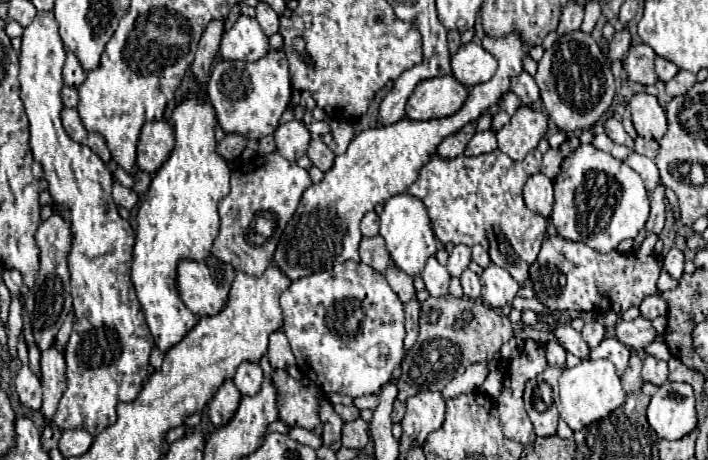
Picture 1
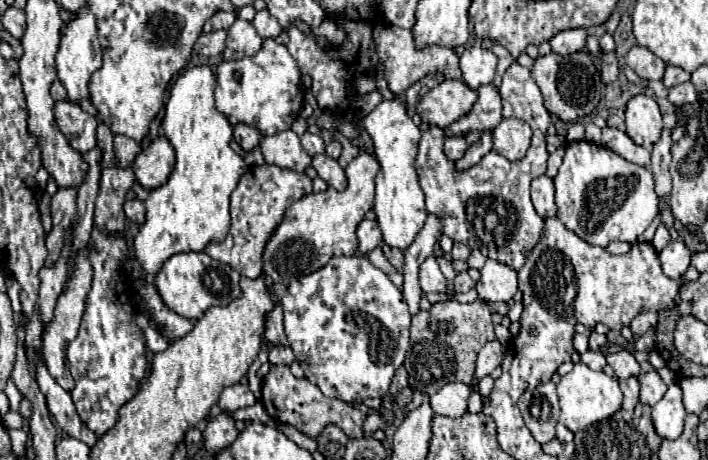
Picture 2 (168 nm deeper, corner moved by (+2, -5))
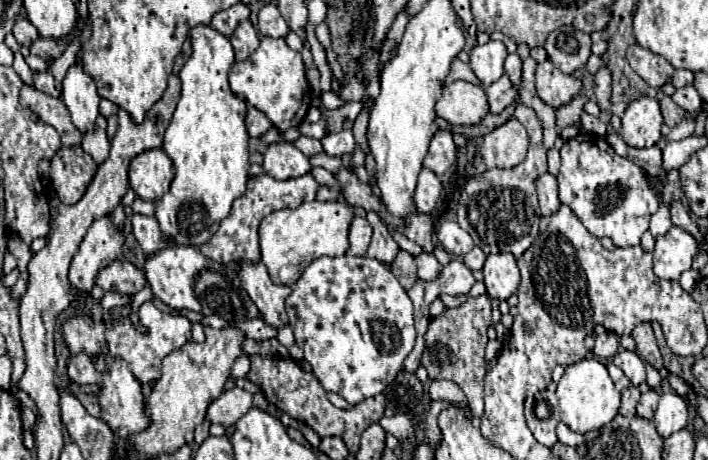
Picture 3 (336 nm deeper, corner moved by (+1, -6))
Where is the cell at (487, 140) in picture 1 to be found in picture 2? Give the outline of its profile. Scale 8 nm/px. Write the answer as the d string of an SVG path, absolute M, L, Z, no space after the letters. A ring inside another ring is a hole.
M446 138L444 142L444 154L450 158L450 160L458 160L460 156L464 156L464 152L468 150L468 142L464 138Z

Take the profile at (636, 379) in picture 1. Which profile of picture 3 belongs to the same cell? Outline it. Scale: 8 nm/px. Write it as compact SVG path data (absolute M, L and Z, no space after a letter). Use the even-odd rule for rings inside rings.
M631 385L629 389L625 389L625 391L623 391L623 399L621 399L619 413L621 413L621 415L627 415L627 417L633 417L639 397L641 397L641 391L639 391L635 385Z

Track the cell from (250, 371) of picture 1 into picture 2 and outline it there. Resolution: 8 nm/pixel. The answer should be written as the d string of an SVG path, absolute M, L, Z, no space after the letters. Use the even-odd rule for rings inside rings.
M246 382L224 388L222 394L220 394L220 400L218 400L218 408L226 410L226 412L234 412L234 410L248 408L248 406L254 406L254 404L256 404L256 398L250 392Z

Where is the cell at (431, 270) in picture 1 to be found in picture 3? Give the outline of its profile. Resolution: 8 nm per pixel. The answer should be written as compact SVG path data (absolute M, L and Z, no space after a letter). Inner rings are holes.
M421 253L419 257L415 257L415 265L417 265L417 275L423 281L435 281L443 269L443 265L435 259L435 255L429 253Z

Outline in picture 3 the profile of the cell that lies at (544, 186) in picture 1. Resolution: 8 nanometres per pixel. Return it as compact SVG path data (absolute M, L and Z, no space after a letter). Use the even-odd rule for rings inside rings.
M545 173L537 179L537 196L541 215L553 215L559 209L559 197L557 197L557 179L551 173Z

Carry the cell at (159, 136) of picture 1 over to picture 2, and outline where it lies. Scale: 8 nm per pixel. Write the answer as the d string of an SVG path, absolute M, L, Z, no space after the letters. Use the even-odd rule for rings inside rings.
M158 136L156 140L152 140L152 144L146 144L142 148L132 164L132 170L142 188L154 190L168 182L174 164L174 148L164 136Z

